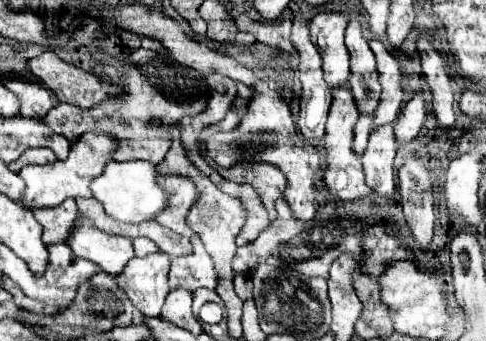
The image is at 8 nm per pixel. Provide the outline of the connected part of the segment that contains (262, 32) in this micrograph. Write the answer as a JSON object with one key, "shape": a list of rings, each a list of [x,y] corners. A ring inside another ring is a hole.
{"shape":[[[246,21],[246,31],[254,35],[256,43],[276,47],[286,53],[296,53],[290,41],[290,21],[282,23],[258,23],[258,21]]]}

